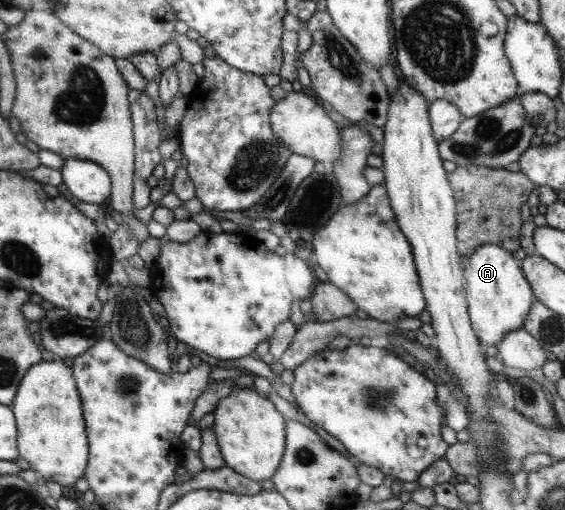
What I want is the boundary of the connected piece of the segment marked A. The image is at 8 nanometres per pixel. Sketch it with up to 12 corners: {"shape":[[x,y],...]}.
{"shape":[[486,243],[467,259],[475,337],[497,347],[537,299],[511,251]]}

